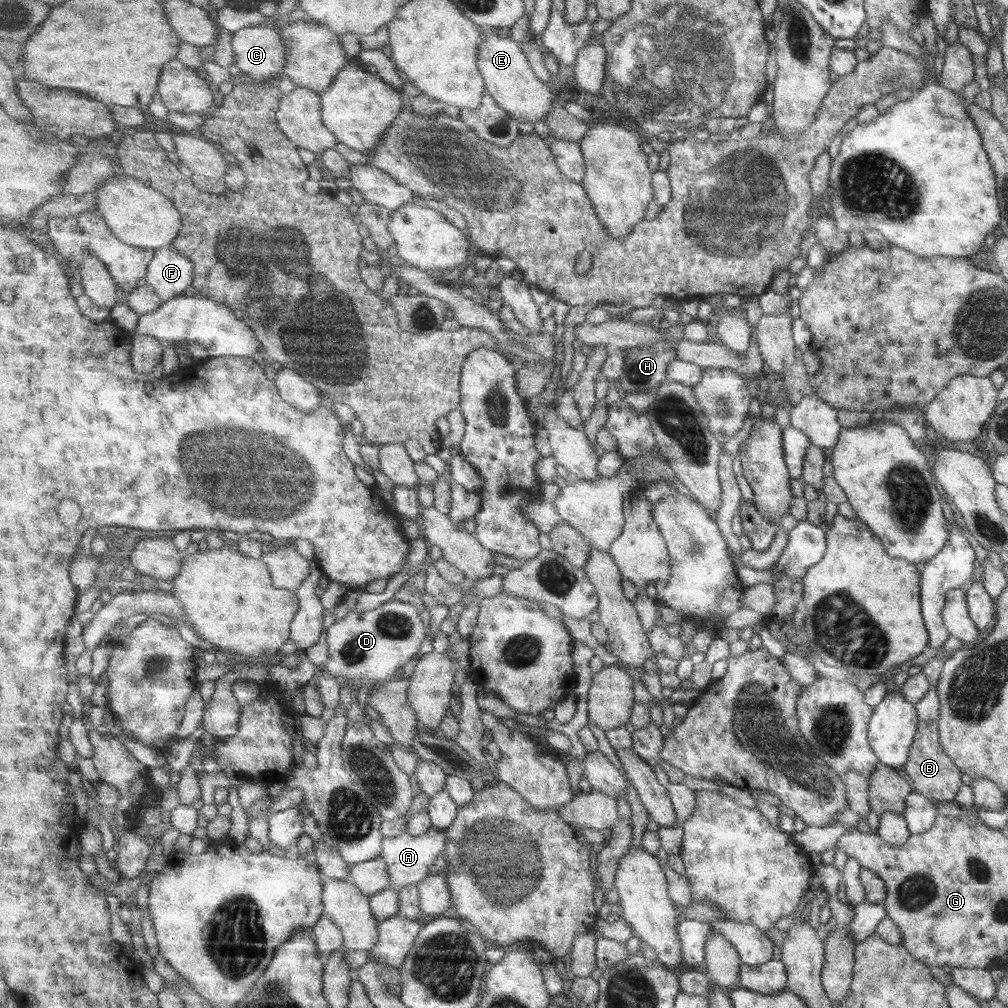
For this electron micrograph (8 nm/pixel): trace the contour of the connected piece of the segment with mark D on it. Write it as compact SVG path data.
M391 598L379 605L376 609L357 612L352 610L348 616L331 625L325 632L330 648L331 658L325 665L326 670L334 677L342 681L350 678L371 678L378 682L392 681L399 676L401 668L413 657L419 657L429 644L428 627L425 627L419 613L421 606L415 599L401 602Z

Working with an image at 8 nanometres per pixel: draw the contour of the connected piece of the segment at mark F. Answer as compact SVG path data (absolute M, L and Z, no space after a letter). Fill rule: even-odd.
M175 246L156 250L142 283L151 286L164 301L181 297L193 285L196 266Z

